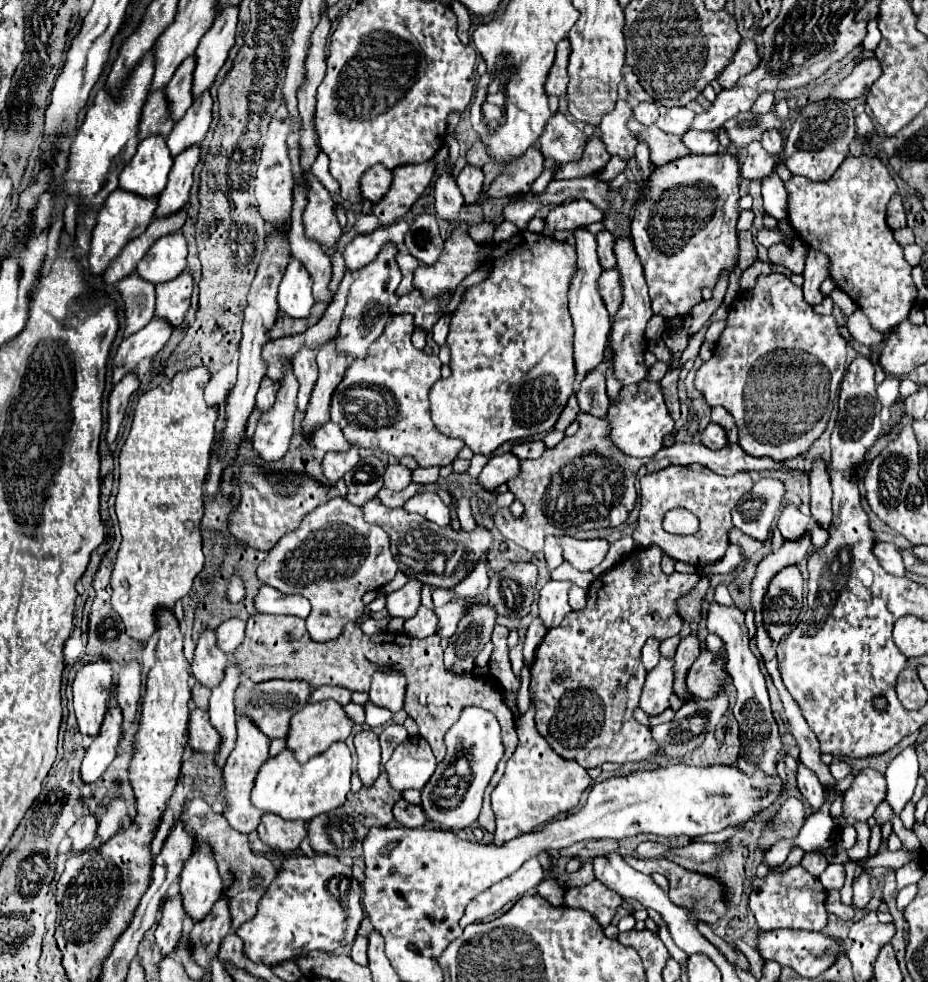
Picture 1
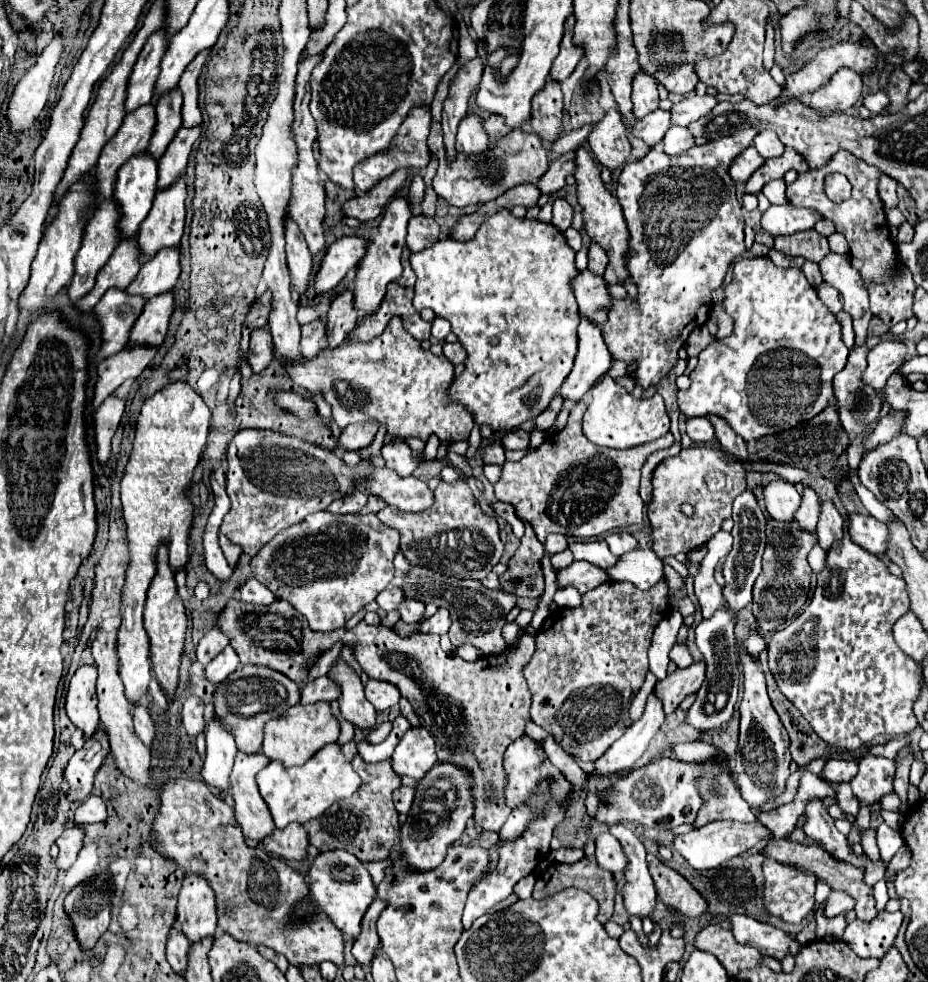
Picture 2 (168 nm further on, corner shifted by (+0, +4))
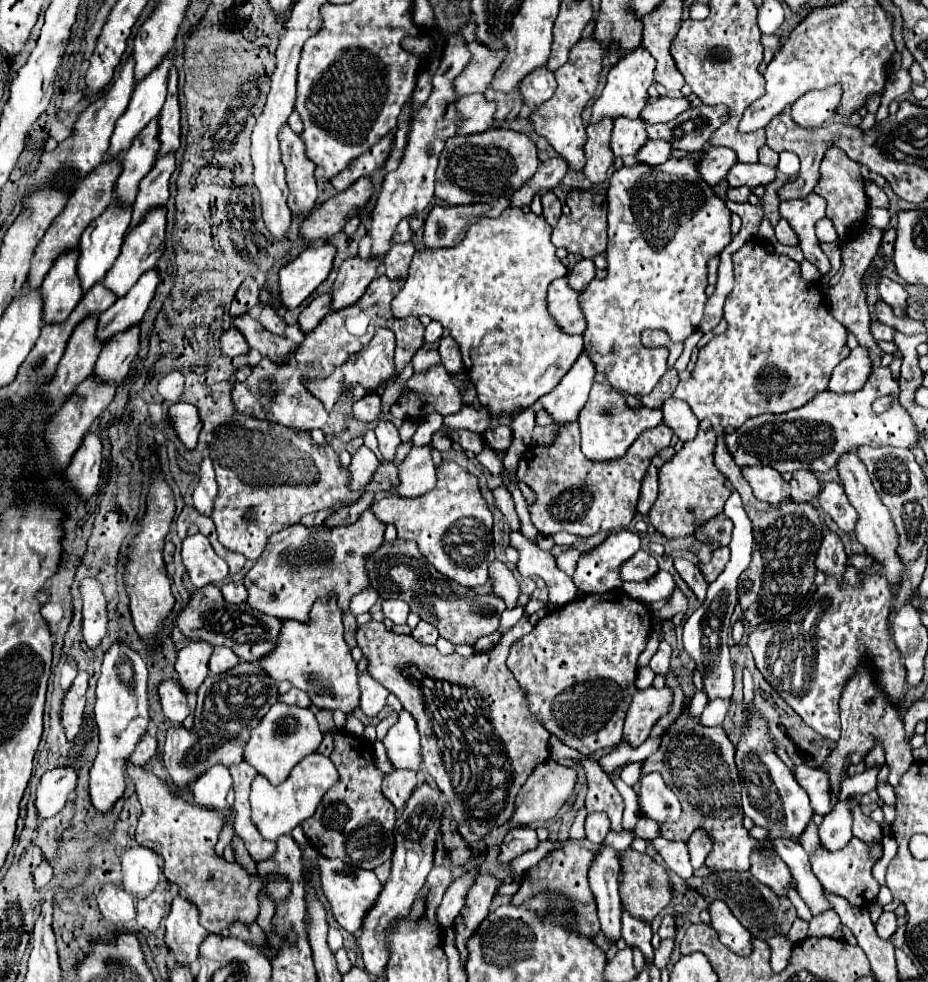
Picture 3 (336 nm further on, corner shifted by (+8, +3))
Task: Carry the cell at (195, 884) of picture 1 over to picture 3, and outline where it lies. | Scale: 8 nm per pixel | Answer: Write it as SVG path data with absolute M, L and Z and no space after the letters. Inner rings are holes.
M177 895L171 903L171 911L165 919L165 943L175 953L177 963L189 965L197 959L201 941L209 935L199 923L199 909L189 899Z

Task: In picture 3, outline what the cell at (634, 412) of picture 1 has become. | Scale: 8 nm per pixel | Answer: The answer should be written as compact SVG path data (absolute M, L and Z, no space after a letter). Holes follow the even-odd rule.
M593 383L589 399L579 413L579 429L581 429L581 451L585 457L593 461L609 461L625 455L625 451L633 445L633 441L649 429L655 429L663 419L659 409L647 407L629 407L625 399L609 385L609 383Z

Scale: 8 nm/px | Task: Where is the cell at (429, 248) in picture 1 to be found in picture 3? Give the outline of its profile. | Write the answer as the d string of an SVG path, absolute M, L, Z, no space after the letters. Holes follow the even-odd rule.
M401 221L401 225L397 225L395 233L393 233L393 241L395 243L409 243L413 239L413 231L409 227L409 221Z

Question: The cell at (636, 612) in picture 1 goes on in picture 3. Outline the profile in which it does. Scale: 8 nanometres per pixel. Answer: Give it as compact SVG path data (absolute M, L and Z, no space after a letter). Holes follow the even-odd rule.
M623 589L597 595L587 593L581 599L567 603L565 607L549 611L525 639L511 647L507 667L517 677L519 687L525 693L529 711L539 723L559 737L561 743L577 749L581 755L591 755L599 749L611 747L623 737L623 721L629 701L635 693L637 657L645 649L651 635L653 615L647 605L633 601Z

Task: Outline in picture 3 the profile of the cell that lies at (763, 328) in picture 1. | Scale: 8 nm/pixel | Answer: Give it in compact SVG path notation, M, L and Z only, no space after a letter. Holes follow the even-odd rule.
M747 241L733 253L735 287L725 301L727 331L715 335L699 349L699 359L691 377L681 381L673 391L673 399L685 401L699 421L709 421L713 427L721 425L725 433L739 429L749 417L763 413L787 413L807 405L817 393L825 391L833 369L851 353L847 347L847 329L833 321L825 309L825 295L817 283L807 283L801 277L799 263L791 257L769 253L759 241Z

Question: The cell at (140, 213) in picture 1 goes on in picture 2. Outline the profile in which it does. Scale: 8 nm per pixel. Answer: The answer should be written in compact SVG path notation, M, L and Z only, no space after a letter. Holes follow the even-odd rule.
M105 200L101 204L101 208L97 208L95 216L89 220L89 224L85 224L85 240L81 240L81 248L77 250L77 260L75 260L75 274L73 280L67 288L67 296L71 298L71 302L83 298L93 286L95 286L95 276L97 272L105 266L105 262L109 260L111 252L117 248L119 244L119 232L117 232L117 204L115 200Z

